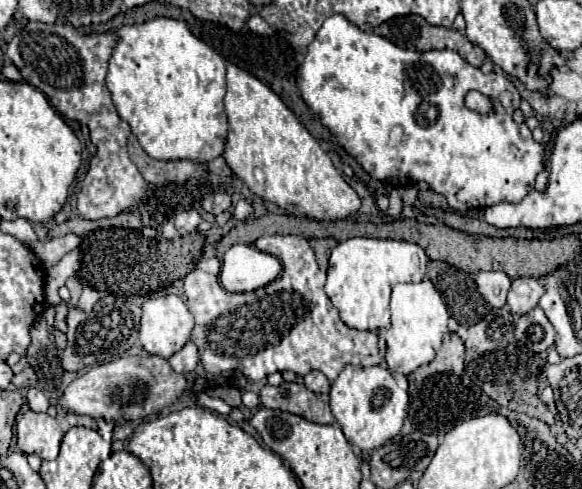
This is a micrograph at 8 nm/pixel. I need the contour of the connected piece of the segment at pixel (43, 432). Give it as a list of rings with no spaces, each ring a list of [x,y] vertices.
[[[27,411],[17,419],[17,447],[27,455],[39,455],[41,459],[55,459],[63,429],[59,421],[47,413]]]

